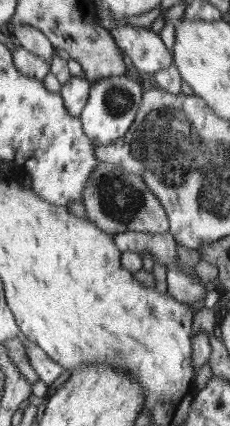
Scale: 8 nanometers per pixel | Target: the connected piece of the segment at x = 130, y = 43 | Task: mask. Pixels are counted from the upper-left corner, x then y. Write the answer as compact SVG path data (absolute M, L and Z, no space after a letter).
M126 24L117 25L111 32L119 48L131 58L131 62L141 74L155 74L171 66L173 56L160 35L152 29Z

